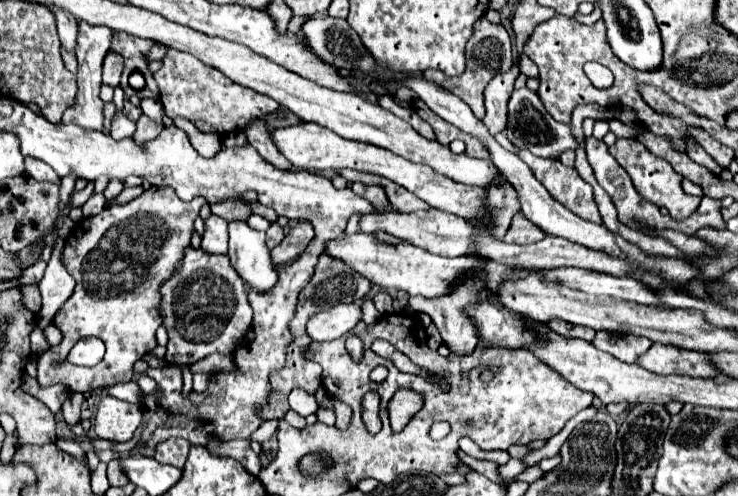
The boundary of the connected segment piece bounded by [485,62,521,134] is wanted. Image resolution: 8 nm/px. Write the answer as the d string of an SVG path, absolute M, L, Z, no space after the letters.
M515 62L507 72L497 74L485 88L487 94L485 126L491 130L491 134L503 132L507 128L507 102L519 74L521 74L519 62Z

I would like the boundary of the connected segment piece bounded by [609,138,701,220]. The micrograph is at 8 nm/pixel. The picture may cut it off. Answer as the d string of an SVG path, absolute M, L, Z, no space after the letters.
M619 138L619 140L615 142L615 146L609 148L609 152L611 152L613 158L627 170L627 174L633 178L635 190L637 190L643 198L647 198L649 202L667 208L669 214L671 214L675 220L683 220L683 218L691 216L691 214L695 212L695 206L699 206L701 198L697 198L697 196L687 196L687 194L681 190L681 180L683 180L683 176L679 176L679 174L669 166L669 162L665 162L663 158L653 156L639 140L623 140L623 138Z

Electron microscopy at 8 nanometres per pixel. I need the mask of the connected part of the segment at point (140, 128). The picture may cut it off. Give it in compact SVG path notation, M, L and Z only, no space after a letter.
M141 114L141 118L137 120L137 130L135 130L135 140L137 142L147 142L159 136L159 132L163 130L163 126L159 122L153 122L149 116Z

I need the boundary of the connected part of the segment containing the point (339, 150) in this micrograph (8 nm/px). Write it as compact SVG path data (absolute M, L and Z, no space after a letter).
M297 124L297 126L277 128L277 130L271 130L269 138L275 144L275 148L299 170L317 172L317 170L353 168L353 170L361 170L361 172L369 172L369 174L379 174L399 186L405 186L409 192L413 192L417 198L427 202L431 208L457 214L457 216L465 218L467 222L479 222L485 226L493 224L493 216L491 216L491 210L487 204L487 190L483 190L479 186L451 182L451 178L443 178L441 174L435 174L435 170L431 170L429 166L407 162L405 158L399 158L379 146L341 138L339 134L335 134L323 126L317 126L317 124Z

